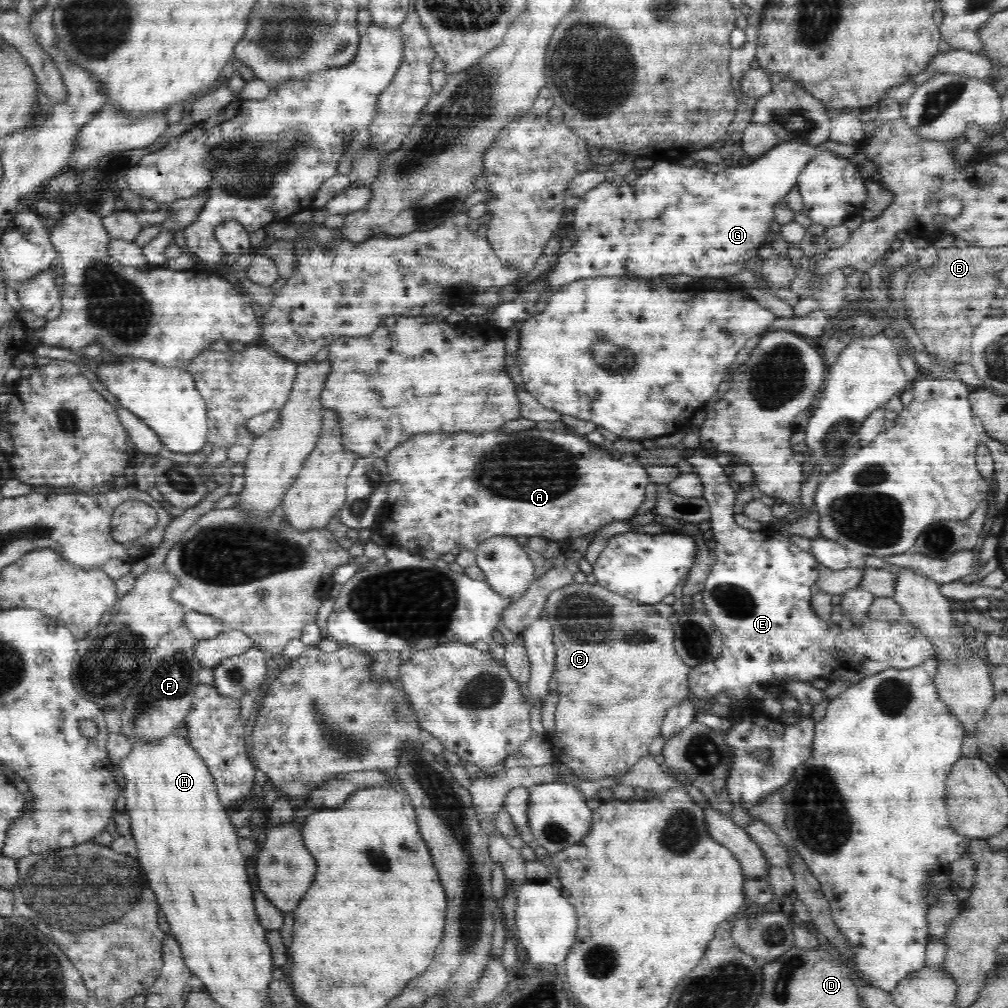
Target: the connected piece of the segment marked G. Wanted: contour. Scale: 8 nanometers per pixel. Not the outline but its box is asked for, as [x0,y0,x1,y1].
[486,142,820,331]

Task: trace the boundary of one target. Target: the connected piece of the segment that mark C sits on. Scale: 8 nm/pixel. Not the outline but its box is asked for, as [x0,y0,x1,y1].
[544,583,692,781]

